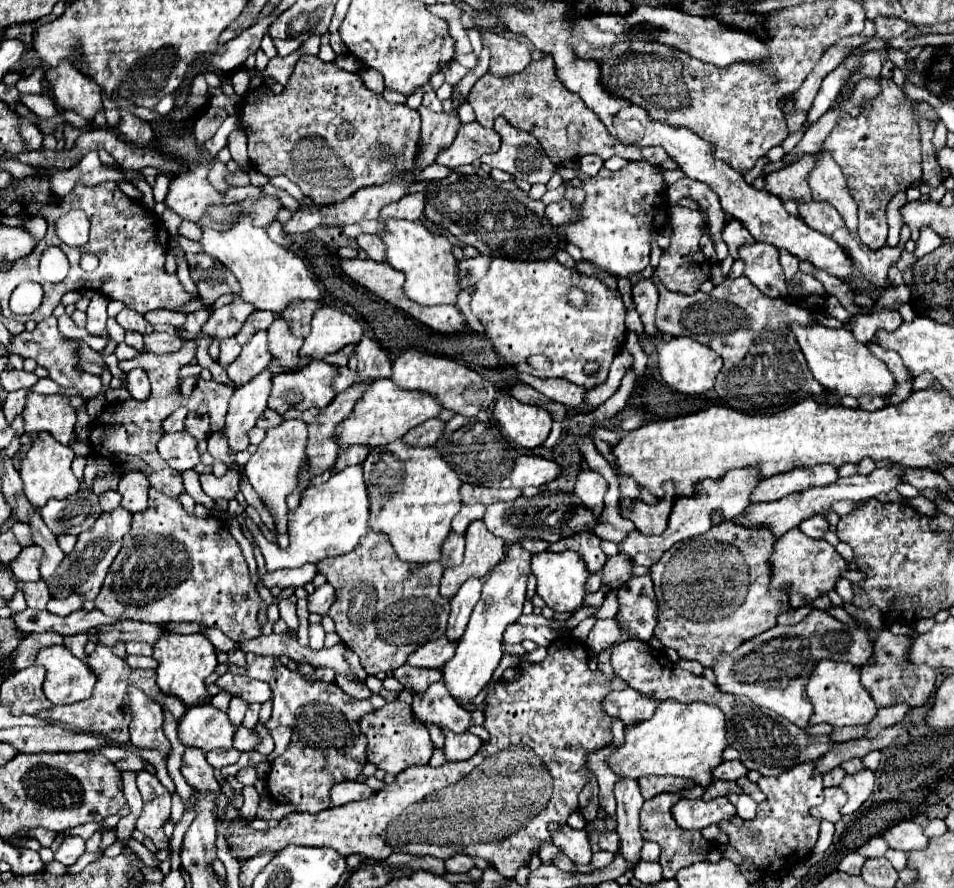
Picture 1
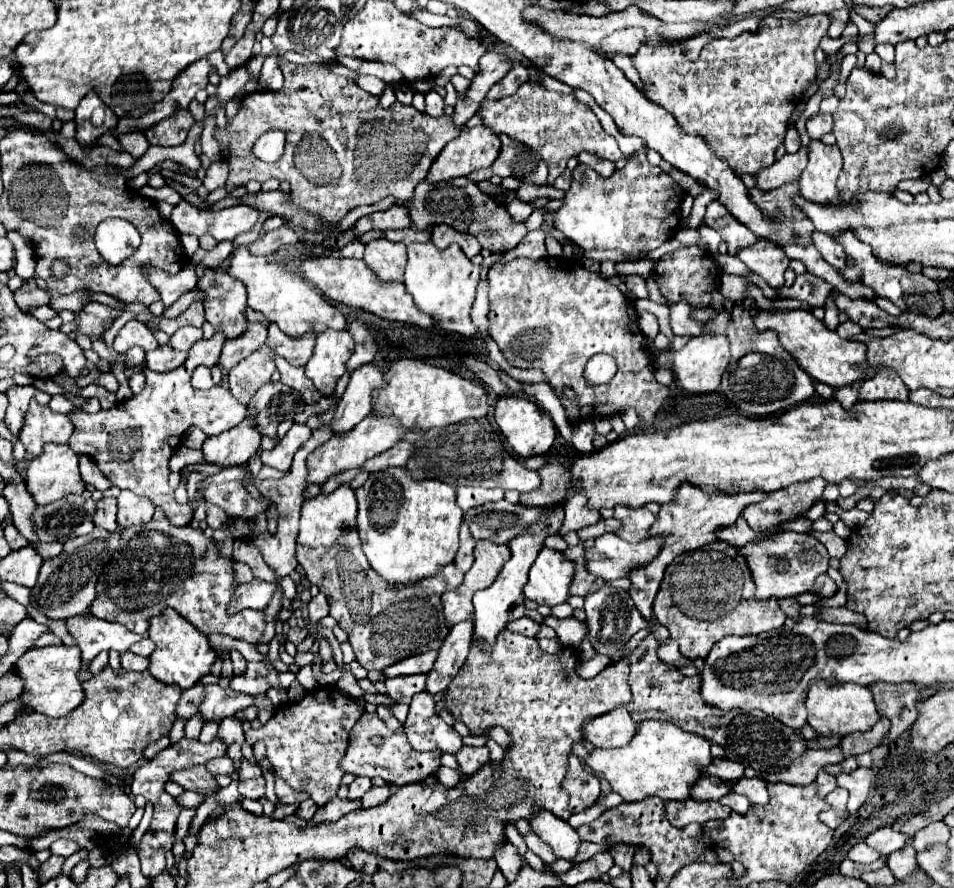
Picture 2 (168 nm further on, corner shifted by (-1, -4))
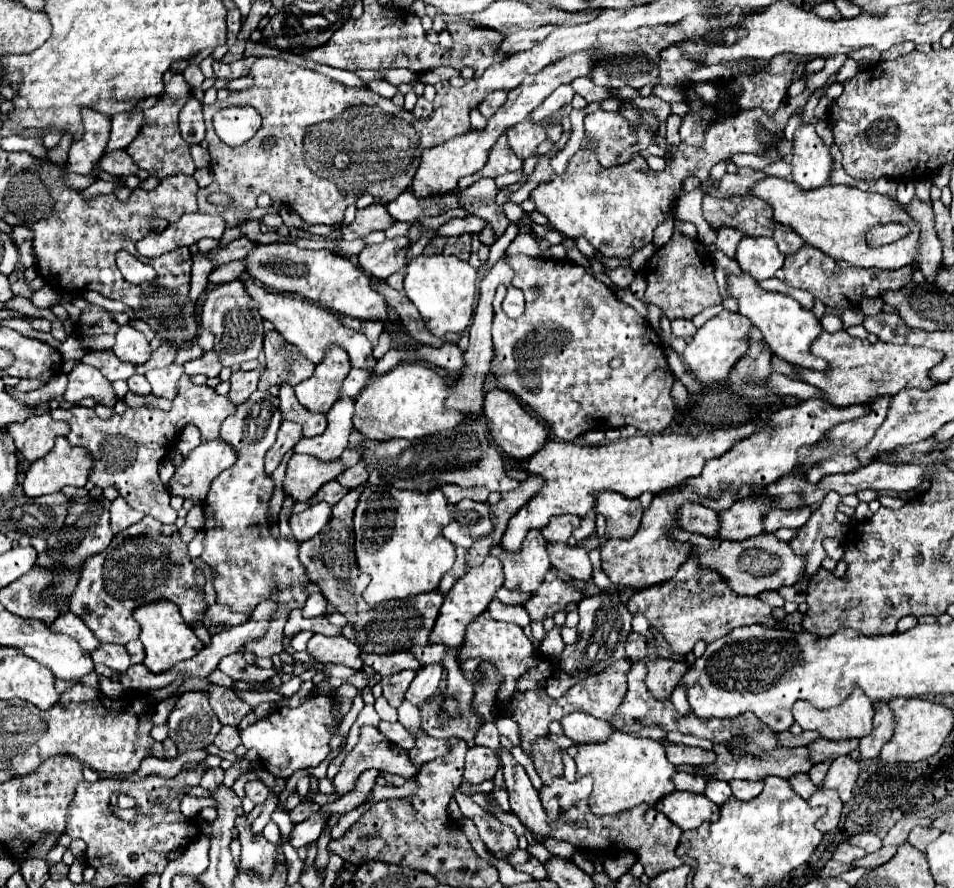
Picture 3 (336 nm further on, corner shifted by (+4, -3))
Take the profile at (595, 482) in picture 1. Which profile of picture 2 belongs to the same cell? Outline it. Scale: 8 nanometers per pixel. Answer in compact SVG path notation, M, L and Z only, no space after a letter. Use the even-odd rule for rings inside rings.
M572 494L572 498L568 498L564 504L564 524L560 528L560 534L566 534L570 530L580 530L584 526L596 524L600 520L600 512L592 510L588 506L588 496L586 494Z

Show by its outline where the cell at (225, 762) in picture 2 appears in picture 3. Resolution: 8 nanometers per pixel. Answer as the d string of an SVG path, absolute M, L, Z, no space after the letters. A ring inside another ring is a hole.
M217 767L217 769L207 769L205 771L205 775L203 775L203 779L201 779L201 787L203 789L217 789L219 785L223 783L223 769L221 767Z

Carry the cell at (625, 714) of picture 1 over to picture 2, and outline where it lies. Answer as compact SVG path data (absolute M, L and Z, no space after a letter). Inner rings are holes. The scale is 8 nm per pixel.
M618 706L618 710L612 710L608 714L596 716L592 722L586 722L584 738L598 748L620 748L634 738L638 726L640 724L632 720L628 708Z

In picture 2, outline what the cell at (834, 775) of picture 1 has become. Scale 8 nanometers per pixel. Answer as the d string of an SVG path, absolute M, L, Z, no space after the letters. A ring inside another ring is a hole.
M822 770L822 772L818 774L818 778L816 778L816 784L818 784L818 796L824 798L826 794L830 794L830 792L836 788L836 778L830 776L830 774L826 774L826 772Z

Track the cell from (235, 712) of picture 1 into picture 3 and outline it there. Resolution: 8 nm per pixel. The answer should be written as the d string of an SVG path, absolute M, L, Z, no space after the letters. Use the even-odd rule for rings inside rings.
M225 725L225 727L221 727L219 737L215 737L215 745L217 745L219 749L223 749L223 751L235 751L235 747L237 747L239 743L241 743L241 739L239 739L237 727Z

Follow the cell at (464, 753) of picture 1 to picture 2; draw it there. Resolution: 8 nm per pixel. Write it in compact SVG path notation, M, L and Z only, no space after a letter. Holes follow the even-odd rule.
M462 746L462 750L456 754L458 766L462 774L474 774L482 764L490 760L490 752L486 746L474 748L474 746Z

